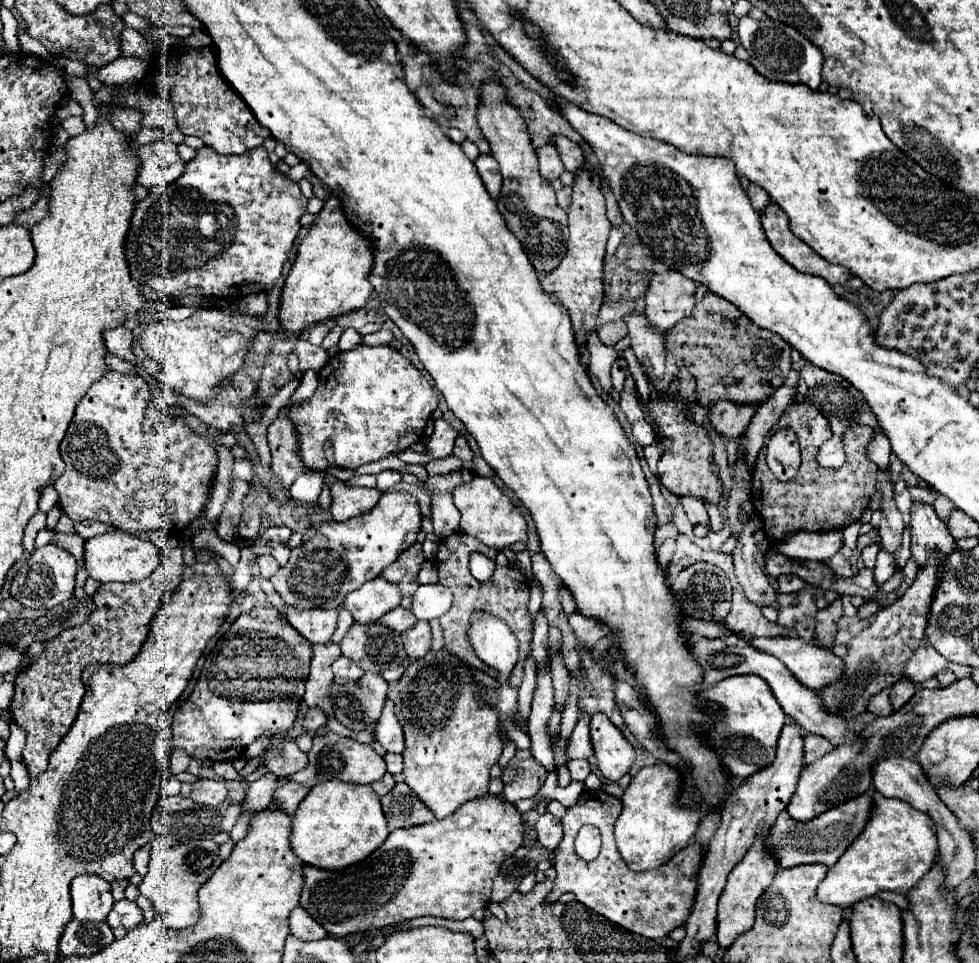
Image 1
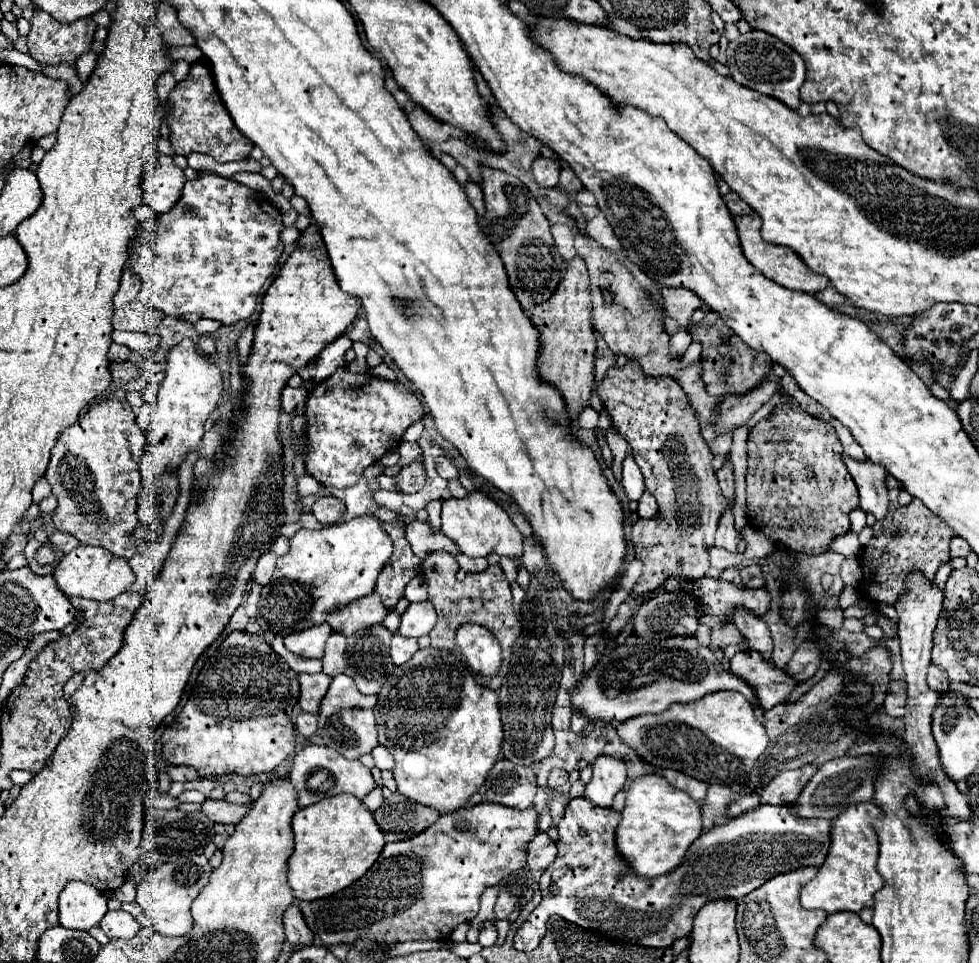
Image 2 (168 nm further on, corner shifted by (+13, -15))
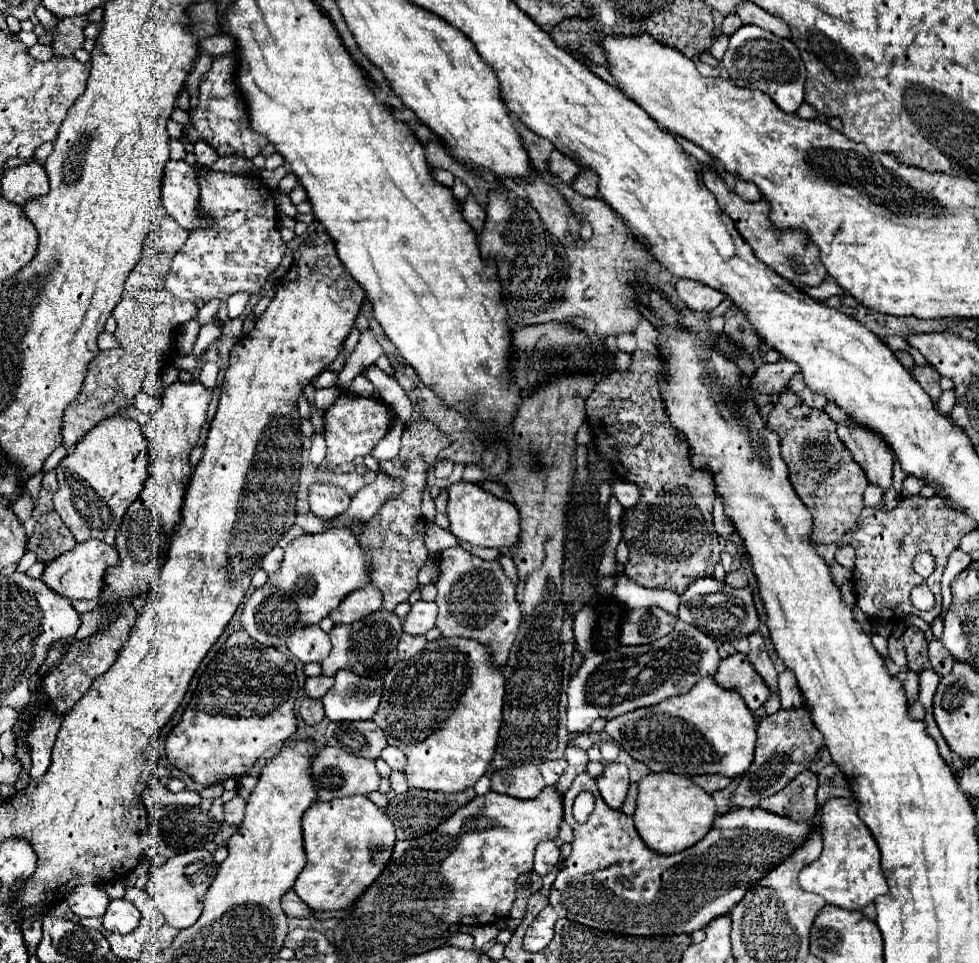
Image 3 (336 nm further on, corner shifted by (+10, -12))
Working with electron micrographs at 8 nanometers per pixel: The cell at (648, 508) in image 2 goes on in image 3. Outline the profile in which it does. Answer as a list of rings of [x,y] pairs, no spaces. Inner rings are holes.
[[[612,482],[612,494],[624,508],[634,508],[642,498],[642,488],[628,482]]]

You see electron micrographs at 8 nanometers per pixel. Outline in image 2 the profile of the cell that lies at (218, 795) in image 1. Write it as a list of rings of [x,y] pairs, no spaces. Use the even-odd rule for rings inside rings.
[[[207,799],[203,803],[203,809],[201,809],[211,821],[215,823],[223,823],[223,825],[229,825],[229,823],[239,823],[243,819],[243,815],[249,811],[249,805],[233,805],[233,803],[227,803],[227,801],[213,801],[213,799]]]

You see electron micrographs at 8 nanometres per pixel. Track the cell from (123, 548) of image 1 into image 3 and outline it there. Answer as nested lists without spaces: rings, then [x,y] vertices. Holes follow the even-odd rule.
[[[86,540],[76,544],[74,550],[52,560],[42,574],[42,580],[54,592],[66,596],[68,600],[98,600],[106,588],[108,570],[118,566],[118,562],[120,562],[120,556],[114,546],[108,546],[102,540]]]

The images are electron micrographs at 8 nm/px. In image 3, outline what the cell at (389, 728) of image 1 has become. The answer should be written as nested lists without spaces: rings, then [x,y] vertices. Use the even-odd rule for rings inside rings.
[[[386,746],[386,748],[382,750],[382,760],[384,760],[392,770],[404,770],[404,766],[406,766],[406,756],[404,756],[398,748],[394,748],[394,746]]]

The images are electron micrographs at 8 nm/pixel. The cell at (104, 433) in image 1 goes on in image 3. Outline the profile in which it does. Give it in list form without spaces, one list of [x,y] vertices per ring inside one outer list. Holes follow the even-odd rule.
[[[122,414],[110,416],[96,424],[56,466],[58,492],[54,494],[54,510],[78,542],[96,538],[114,546],[124,512],[144,487],[147,468],[147,444],[140,424]]]

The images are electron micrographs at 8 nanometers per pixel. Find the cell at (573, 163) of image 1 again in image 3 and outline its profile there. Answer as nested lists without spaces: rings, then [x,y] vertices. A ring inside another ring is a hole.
[[[582,170],[572,182],[572,188],[584,196],[596,196],[598,194],[596,186],[598,186],[598,176],[596,172],[590,172],[590,170]]]

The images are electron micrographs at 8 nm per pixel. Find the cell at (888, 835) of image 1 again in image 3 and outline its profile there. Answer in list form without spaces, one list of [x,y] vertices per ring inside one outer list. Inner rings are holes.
[[[832,798],[818,812],[820,834],[824,842],[824,850],[820,858],[806,866],[798,880],[802,890],[820,894],[826,904],[844,908],[844,910],[862,910],[876,896],[888,892],[886,878],[880,870],[880,852],[872,832],[858,818],[858,800],[856,798]]]

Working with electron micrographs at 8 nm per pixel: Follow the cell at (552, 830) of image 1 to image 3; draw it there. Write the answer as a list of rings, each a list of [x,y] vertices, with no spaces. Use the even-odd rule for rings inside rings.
[[[540,842],[536,846],[536,856],[534,856],[534,872],[544,876],[550,868],[554,868],[560,862],[560,850],[556,842]]]

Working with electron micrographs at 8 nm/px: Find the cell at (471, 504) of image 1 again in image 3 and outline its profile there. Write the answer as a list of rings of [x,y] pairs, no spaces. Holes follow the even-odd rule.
[[[456,482],[448,490],[448,508],[446,516],[450,514],[450,532],[472,546],[484,546],[484,548],[516,548],[520,542],[520,516],[512,502],[496,498],[490,492],[480,490],[476,484],[464,484]]]

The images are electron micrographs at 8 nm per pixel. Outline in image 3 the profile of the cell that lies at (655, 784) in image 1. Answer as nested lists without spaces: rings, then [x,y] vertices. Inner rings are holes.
[[[650,772],[638,782],[638,800],[632,818],[646,846],[656,854],[670,856],[694,846],[708,834],[716,818],[716,804],[712,796],[708,796],[702,788],[696,788],[696,784],[686,776]]]

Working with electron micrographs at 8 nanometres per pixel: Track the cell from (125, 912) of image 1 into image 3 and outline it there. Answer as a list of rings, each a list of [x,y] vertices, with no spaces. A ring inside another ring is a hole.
[[[112,900],[106,914],[102,916],[102,926],[108,932],[116,932],[116,934],[130,934],[138,928],[140,924],[140,912],[136,910],[136,906],[128,900]]]

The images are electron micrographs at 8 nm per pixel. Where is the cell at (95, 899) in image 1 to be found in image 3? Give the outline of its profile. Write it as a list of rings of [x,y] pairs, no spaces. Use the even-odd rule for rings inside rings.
[[[90,884],[90,886],[74,888],[66,896],[66,902],[78,918],[98,918],[106,912],[110,900],[108,900],[108,894],[102,886]]]

